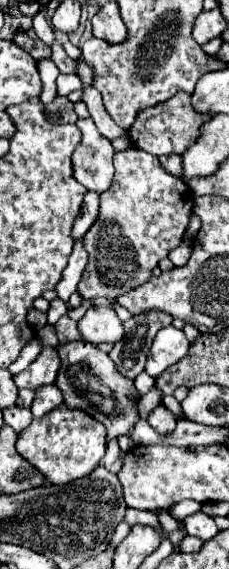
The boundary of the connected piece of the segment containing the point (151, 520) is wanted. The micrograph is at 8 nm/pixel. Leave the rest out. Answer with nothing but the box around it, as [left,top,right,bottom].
[125,508,163,534]

